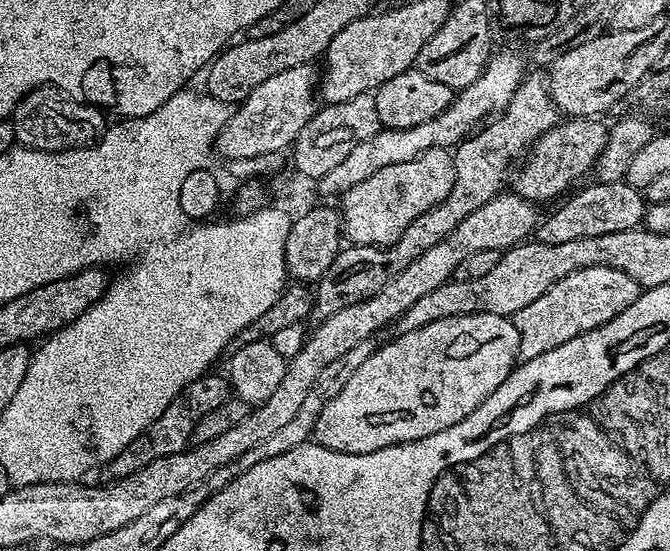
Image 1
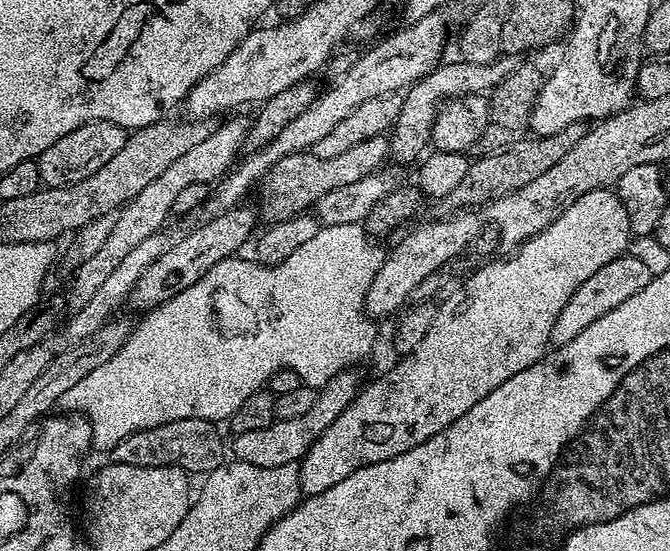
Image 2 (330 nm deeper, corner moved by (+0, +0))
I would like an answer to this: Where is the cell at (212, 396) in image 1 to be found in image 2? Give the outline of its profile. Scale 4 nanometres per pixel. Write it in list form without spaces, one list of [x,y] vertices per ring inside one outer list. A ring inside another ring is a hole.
[[[178,418],[146,430],[138,430],[110,449],[110,460],[126,466],[170,466],[189,474],[207,474],[226,459],[226,440],[220,437],[215,423],[202,418]],[[225,452],[225,453],[224,453]]]

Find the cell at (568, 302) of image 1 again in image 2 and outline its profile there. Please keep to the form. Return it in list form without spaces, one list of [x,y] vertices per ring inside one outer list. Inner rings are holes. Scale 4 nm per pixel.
[[[629,254],[614,258],[614,262],[606,262],[602,270],[594,270],[594,274],[590,274],[590,278],[586,278],[586,282],[582,282],[574,294],[570,294],[566,306],[562,306],[562,314],[558,314],[554,322],[554,330],[550,330],[549,345],[559,346],[578,338],[578,334],[582,334],[590,322],[598,322],[598,318],[602,318],[602,314],[610,314],[614,306],[622,306],[626,298],[634,298],[638,290],[646,290],[652,278],[645,263]]]

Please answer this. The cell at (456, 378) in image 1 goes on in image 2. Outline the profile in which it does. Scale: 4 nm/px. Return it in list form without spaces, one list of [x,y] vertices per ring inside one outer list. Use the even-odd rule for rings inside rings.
[[[606,188],[590,190],[590,194],[582,194],[582,198],[562,210],[546,230],[520,245],[505,260],[482,265],[473,276],[465,278],[464,284],[456,289],[453,287],[439,301],[434,326],[430,326],[418,350],[409,356],[399,357],[395,361],[397,364],[385,376],[369,384],[367,381],[350,406],[330,422],[330,427],[299,460],[301,493],[305,497],[322,494],[322,490],[330,490],[330,486],[342,482],[342,478],[350,478],[350,474],[354,474],[354,470],[362,470],[362,466],[406,454],[406,450],[438,434],[438,430],[446,430],[450,422],[458,422],[470,406],[482,402],[482,398],[502,386],[506,378],[514,378],[514,374],[526,370],[526,366],[534,366],[534,362],[541,360],[549,351],[550,330],[554,330],[554,322],[558,314],[562,314],[562,306],[566,306],[570,294],[574,294],[574,290],[578,290],[594,270],[602,270],[606,262],[614,262],[614,258],[625,255],[629,251],[631,236],[632,227],[626,218],[626,208],[615,191]]]

